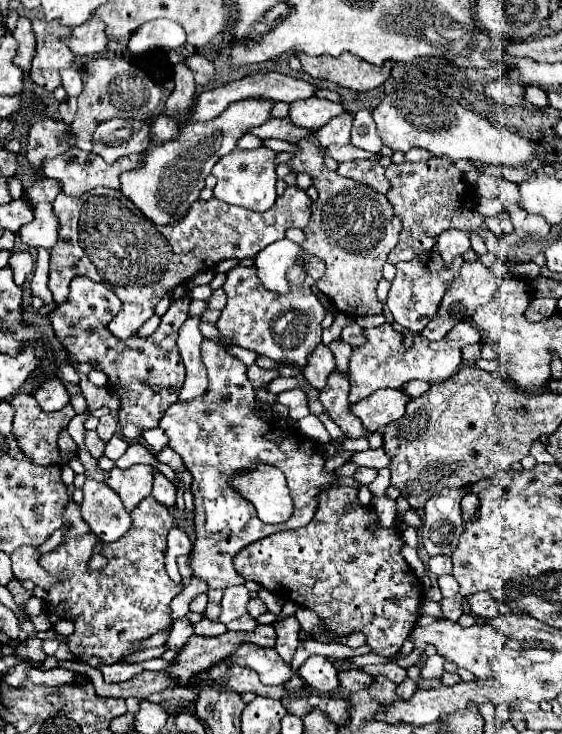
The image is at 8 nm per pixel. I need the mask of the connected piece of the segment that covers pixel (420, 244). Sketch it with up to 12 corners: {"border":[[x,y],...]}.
{"border":[[452,160],[390,164],[402,222],[388,262],[450,228],[478,234],[476,194]]}

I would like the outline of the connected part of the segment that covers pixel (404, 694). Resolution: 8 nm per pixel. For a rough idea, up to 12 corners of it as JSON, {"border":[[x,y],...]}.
{"border":[[407,677],[398,685],[396,693],[402,700],[409,700],[416,684]]}

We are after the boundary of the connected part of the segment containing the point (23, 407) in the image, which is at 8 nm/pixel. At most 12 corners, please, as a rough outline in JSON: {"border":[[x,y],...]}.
{"border":[[14,394],[12,432],[40,466],[68,464],[58,434],[74,408],[44,412],[28,394]]}

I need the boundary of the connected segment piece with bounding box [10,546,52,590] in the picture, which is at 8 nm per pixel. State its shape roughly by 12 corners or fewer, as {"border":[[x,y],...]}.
{"border":[[22,546],[12,554],[18,580],[32,580],[40,588],[52,578],[38,564],[38,548]]}

